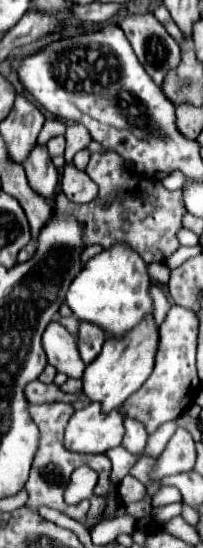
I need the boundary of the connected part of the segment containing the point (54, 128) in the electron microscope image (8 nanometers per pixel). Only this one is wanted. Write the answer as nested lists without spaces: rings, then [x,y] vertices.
[[[53,119],[53,121],[45,121],[45,125],[43,125],[41,133],[39,133],[37,145],[47,145],[47,141],[49,141],[51,137],[65,135],[65,129],[67,129],[67,125],[65,125],[63,121],[57,121],[57,119]]]

